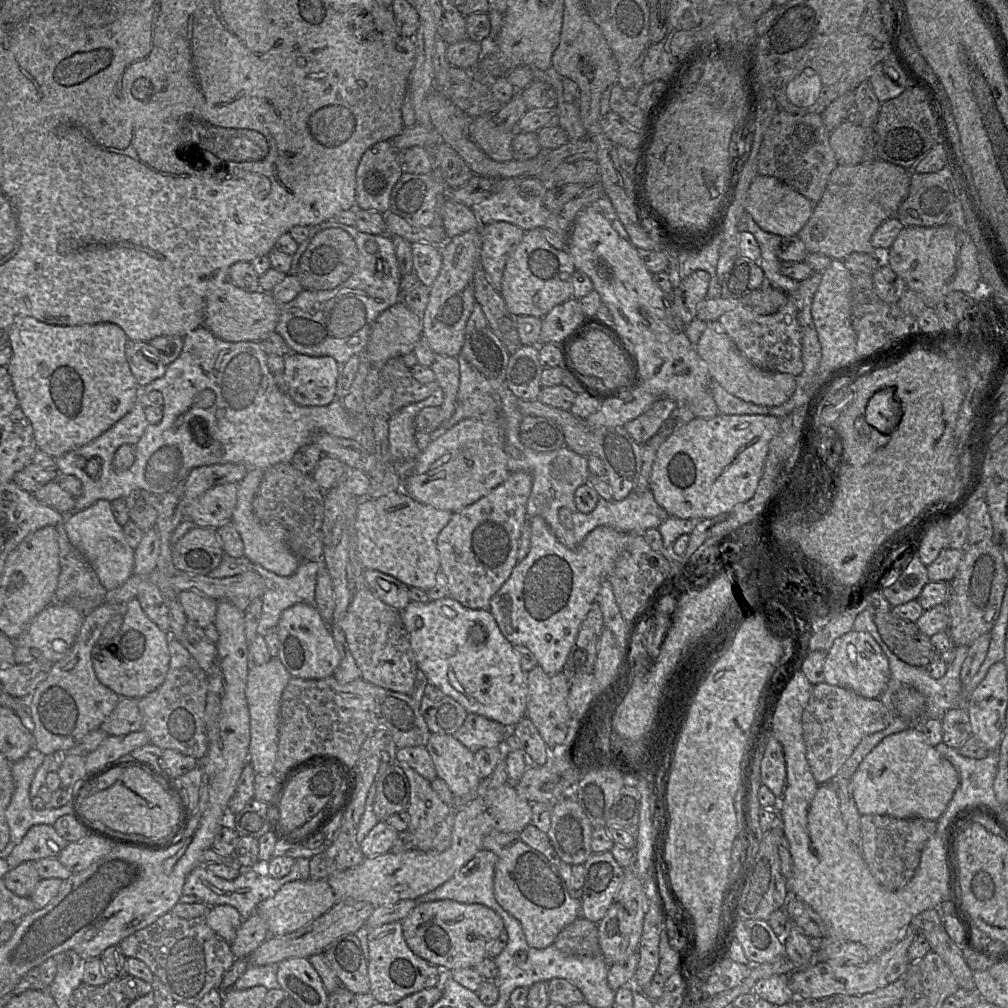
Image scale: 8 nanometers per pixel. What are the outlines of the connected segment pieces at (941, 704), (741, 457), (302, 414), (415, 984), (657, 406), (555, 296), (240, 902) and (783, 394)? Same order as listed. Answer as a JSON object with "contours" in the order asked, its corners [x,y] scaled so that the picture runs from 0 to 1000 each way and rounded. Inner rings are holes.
{"contours":[[[[863,604],[852,608],[847,616],[846,624],[859,625],[874,641],[882,655],[883,674],[879,685],[873,692],[877,699],[887,705],[887,689],[896,680],[904,680],[910,684],[918,692],[919,699],[916,706],[916,717],[922,713],[936,713],[938,707],[945,702],[950,702],[955,697],[955,680],[953,678],[953,664],[960,649],[960,641],[948,641],[941,652],[941,662],[938,669],[934,673],[927,673],[920,662],[906,661],[892,653],[876,636],[867,616],[867,609]]],[[[712,411],[705,416],[689,414],[681,422],[669,428],[654,443],[650,456],[647,461],[647,467],[644,477],[644,485],[647,487],[650,497],[663,509],[664,512],[670,512],[676,515],[696,516],[710,513],[716,509],[724,507],[729,501],[738,499],[745,495],[751,485],[754,477],[758,458],[762,450],[762,444],[765,437],[774,427],[775,417],[772,414],[762,412],[721,412]]],[[[202,322],[182,334],[182,344],[178,353],[166,362],[163,372],[140,384],[138,396],[126,411],[97,434],[56,454],[59,469],[72,471],[81,479],[81,490],[75,494],[74,503],[68,510],[81,507],[99,495],[108,498],[118,494],[124,495],[131,487],[137,485],[162,492],[174,485],[191,464],[197,462],[231,459],[242,461],[245,465],[263,466],[275,459],[287,459],[292,449],[310,438],[313,431],[322,429],[334,434],[355,437],[358,427],[364,422],[369,422],[372,415],[367,414],[363,407],[362,410],[348,413],[334,394],[322,403],[295,401],[283,388],[275,384],[272,371],[265,362],[265,351],[256,338],[223,338],[214,334]],[[203,386],[209,386],[213,390],[213,397],[209,403],[198,404],[192,400],[192,395]],[[151,387],[159,388],[163,396],[162,415],[155,421],[147,420],[143,409],[145,393]],[[178,412],[182,413],[182,420],[176,425],[174,417]],[[204,431],[208,431],[211,437],[220,440],[219,450],[211,448],[209,442],[203,441],[200,434]],[[121,440],[134,442],[134,456],[127,465],[117,466],[113,464],[111,458],[115,446]],[[78,452],[87,456],[99,455],[97,473],[88,472],[83,465],[75,461]]],[[[399,914],[366,921],[364,933],[367,985],[373,994],[391,996],[409,985],[439,974],[440,964],[443,963],[416,949],[405,939],[400,929]]],[[[653,394],[642,408],[622,419],[619,424],[634,441],[639,441],[652,431],[657,420],[673,402],[668,396]]],[[[538,226],[521,230],[517,240],[506,250],[498,276],[497,293],[509,313],[539,315],[550,305],[569,296],[568,274],[571,265],[563,249],[547,243]]],[[[302,850],[294,851],[288,865],[279,871],[272,871],[266,866],[257,863],[256,855],[250,860],[238,860],[237,869],[230,873],[216,870],[205,861],[205,858],[198,858],[186,869],[181,888],[193,889],[197,894],[208,900],[218,897],[229,898],[237,904],[240,913],[244,913],[253,906],[257,895],[272,889],[280,878],[291,873],[303,873],[306,871],[307,852]]],[[[712,317],[700,320],[701,324],[689,344],[694,355],[700,360],[706,377],[713,380],[722,390],[750,402],[773,403],[787,392],[790,373],[749,363],[732,346]]]]}

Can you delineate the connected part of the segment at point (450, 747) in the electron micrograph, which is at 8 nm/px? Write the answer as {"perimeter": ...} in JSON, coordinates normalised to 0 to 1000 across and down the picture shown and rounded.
{"perimeter":[[[428,727],[423,742],[429,752],[434,771],[440,774],[450,790],[471,787],[477,773],[470,747],[449,729]]]}

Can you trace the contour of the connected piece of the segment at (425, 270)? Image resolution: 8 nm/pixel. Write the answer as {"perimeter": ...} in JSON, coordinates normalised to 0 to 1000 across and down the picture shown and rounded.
{"perimeter":[[[422,240],[408,242],[411,270],[416,280],[428,285],[438,265],[438,245]]]}

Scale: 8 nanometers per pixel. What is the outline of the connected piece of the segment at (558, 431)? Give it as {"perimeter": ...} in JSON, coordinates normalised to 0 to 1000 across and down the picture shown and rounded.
{"perimeter":[[[521,412],[516,421],[517,438],[531,447],[549,447],[562,442],[559,427],[546,415]]]}

